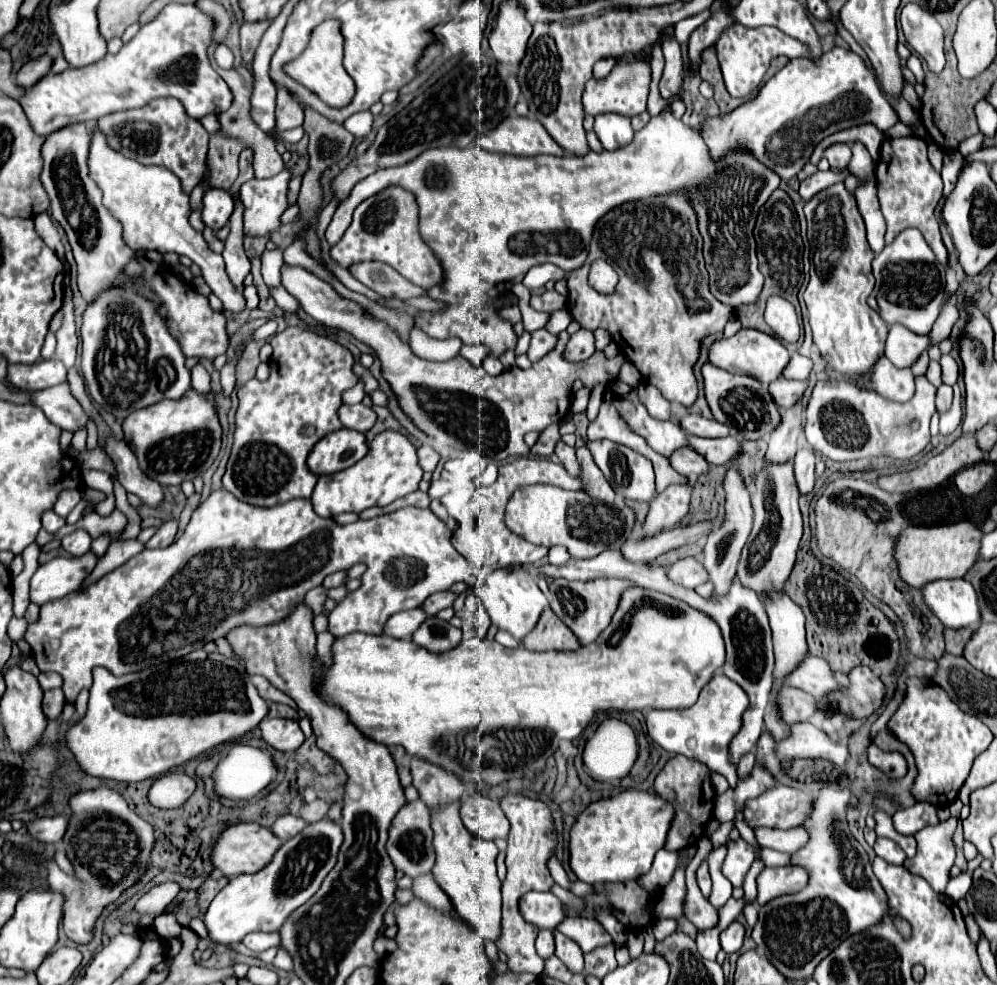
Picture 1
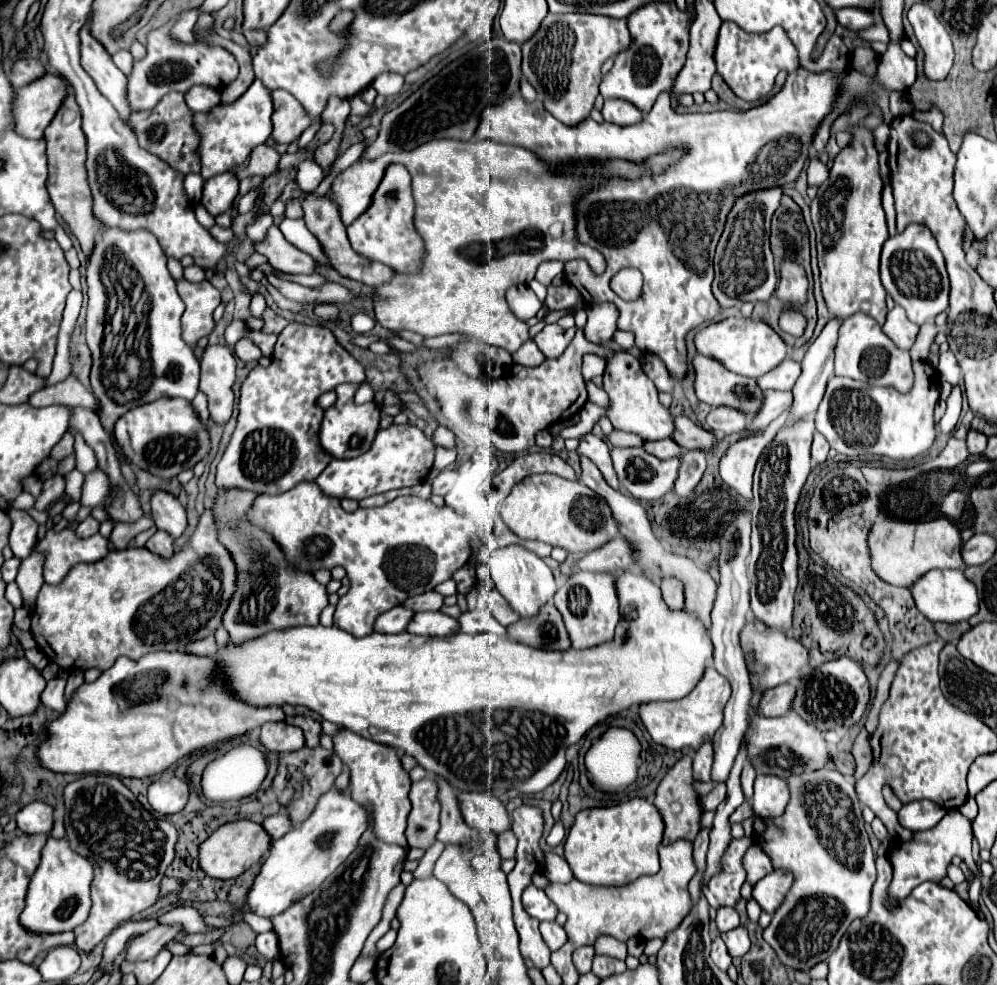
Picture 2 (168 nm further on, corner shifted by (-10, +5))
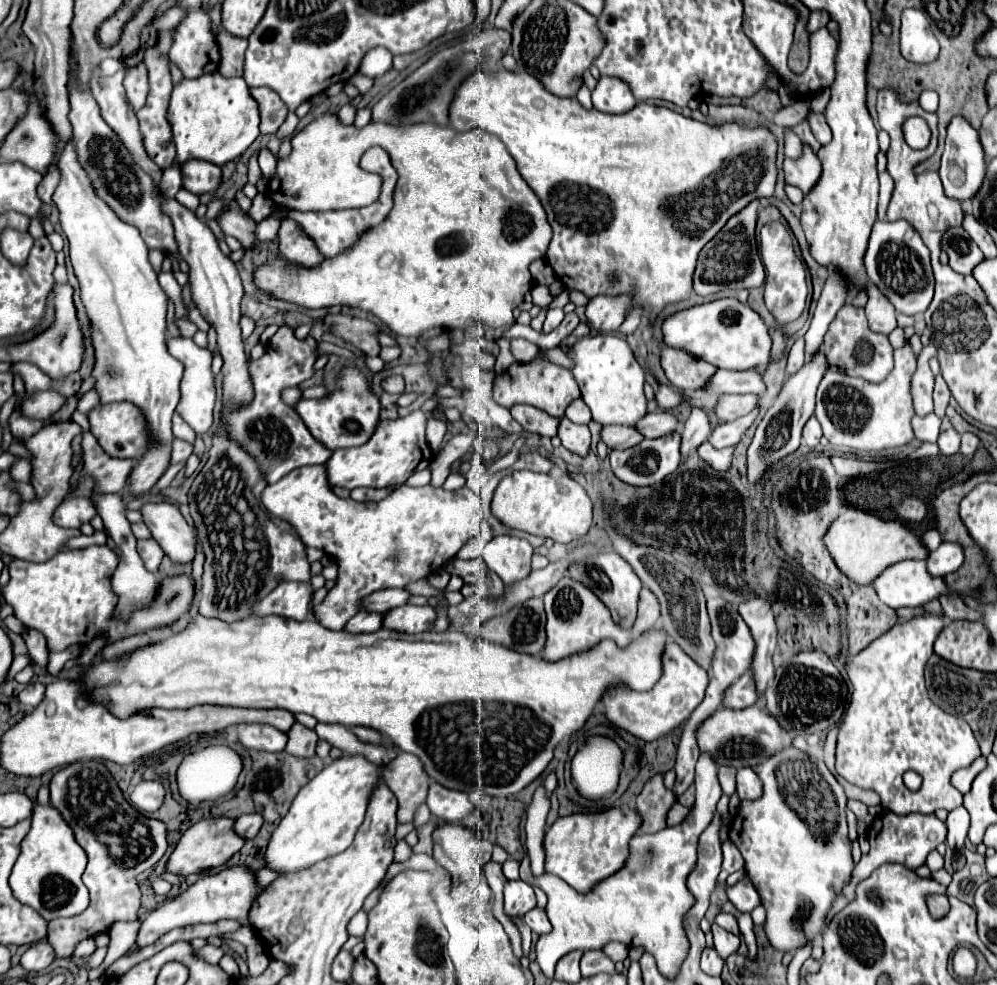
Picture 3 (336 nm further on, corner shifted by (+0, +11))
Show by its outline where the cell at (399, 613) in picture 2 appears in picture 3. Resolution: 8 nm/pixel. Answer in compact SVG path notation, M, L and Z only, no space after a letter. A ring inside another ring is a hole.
M357 612L349 622L347 622L347 632L361 634L361 632L375 632L383 626L383 616L377 612Z

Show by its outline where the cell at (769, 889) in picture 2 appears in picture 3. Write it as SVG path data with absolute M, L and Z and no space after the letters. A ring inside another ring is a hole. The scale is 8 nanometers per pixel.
M749 878L737 882L735 886L727 886L727 898L739 912L751 912L755 906L761 904L759 894Z

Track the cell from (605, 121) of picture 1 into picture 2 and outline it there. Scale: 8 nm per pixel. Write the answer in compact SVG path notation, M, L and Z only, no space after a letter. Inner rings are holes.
M605 100L603 110L601 110L605 122L617 124L617 126L629 126L629 124L637 124L641 122L641 112L639 108L635 108L633 104L625 102L625 100Z

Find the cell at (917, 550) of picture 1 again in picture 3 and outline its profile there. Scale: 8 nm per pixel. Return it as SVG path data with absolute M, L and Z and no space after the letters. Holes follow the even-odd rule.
M843 510L839 518L835 518L835 522L827 528L827 534L823 536L823 544L827 544L827 550L835 566L839 566L839 570L855 584L873 582L887 566L895 562L907 558L925 560L929 554L921 546L919 536L915 536L899 520L881 520L861 510Z

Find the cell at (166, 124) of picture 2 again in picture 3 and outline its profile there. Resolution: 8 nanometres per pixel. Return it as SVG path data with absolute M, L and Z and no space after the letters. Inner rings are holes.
M147 46L143 52L143 62L147 64L147 72L149 72L149 96L145 106L137 112L139 118L139 126L141 126L141 134L143 134L143 142L145 142L145 150L149 154L149 158L161 168L169 168L175 162L175 144L173 144L173 136L171 136L171 126L167 122L167 106L169 106L169 94L173 88L171 82L171 74L169 74L169 66L167 60L163 58L163 50L159 52L157 46Z

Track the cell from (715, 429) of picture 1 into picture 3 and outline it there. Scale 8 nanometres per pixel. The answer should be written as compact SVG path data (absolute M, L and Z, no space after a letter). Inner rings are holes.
M727 394L727 396L721 396L717 406L715 406L715 414L723 420L723 422L731 422L739 416L745 416L749 414L759 402L759 396L757 394L743 394L743 396L733 396L733 394Z

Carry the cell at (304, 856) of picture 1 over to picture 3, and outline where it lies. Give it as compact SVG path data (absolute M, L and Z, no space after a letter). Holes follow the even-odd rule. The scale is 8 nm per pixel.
M363 754L341 756L325 766L307 786L299 790L287 816L273 832L265 854L269 868L281 874L297 872L351 846L353 836L365 818L369 796L379 784L379 770L381 768L369 762Z

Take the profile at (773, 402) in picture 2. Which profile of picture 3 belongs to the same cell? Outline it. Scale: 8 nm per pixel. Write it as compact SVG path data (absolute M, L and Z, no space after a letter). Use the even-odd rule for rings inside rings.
M755 408L755 410L749 412L747 416L741 416L741 418L737 418L737 420L733 420L733 422L727 422L727 424L717 426L717 428L711 432L711 436L709 436L709 442L711 442L715 448L735 446L735 444L741 440L741 436L745 434L745 430L755 422L757 412L759 412L759 410Z

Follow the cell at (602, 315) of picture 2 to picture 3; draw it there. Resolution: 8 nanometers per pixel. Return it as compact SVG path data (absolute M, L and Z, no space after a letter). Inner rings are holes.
M619 294L619 296L595 296L587 304L587 320L593 328L603 332L615 332L623 324L627 310L633 304L631 294Z

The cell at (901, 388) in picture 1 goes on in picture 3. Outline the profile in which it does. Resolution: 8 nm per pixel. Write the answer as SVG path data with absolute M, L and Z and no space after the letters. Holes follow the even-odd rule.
M845 304L831 322L829 332L825 334L825 354L831 370L861 376L869 382L881 382L893 370L893 346L889 344L887 336L871 332L863 308L855 308L851 304Z

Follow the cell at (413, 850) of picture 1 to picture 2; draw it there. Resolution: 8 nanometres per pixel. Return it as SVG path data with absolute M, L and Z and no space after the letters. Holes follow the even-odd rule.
M425 776L423 780L413 782L409 800L413 804L405 830L409 848L427 850L437 840L437 828L439 828L437 784L433 776Z

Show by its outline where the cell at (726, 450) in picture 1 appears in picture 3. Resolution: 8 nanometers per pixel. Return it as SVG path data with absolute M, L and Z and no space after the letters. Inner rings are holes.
M653 412L645 414L635 424L635 428L639 430L639 434L643 434L643 438L659 438L677 428L677 418L669 412Z

